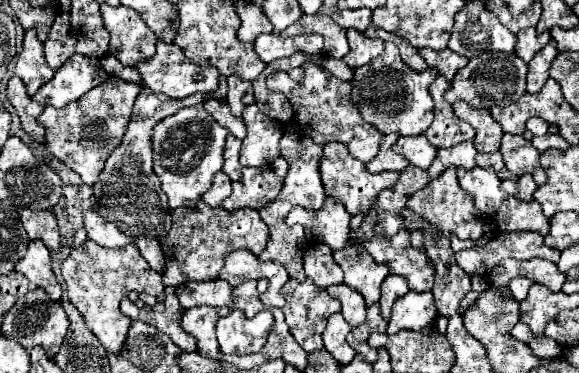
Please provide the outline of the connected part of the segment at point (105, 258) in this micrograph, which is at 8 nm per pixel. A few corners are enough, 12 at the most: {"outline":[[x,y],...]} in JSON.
{"outline":[[86,240],[62,262],[68,300],[108,352],[130,318],[120,300],[158,282],[134,244]]}

